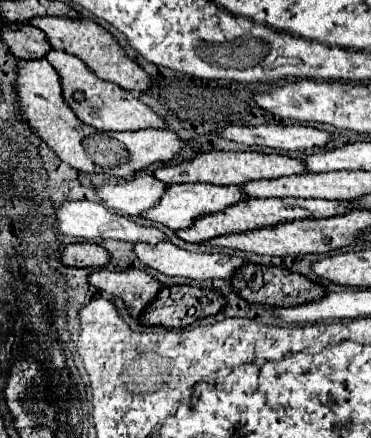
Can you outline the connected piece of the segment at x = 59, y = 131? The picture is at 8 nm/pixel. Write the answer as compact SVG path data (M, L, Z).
M45 59L19 61L17 65L17 105L21 119L55 151L55 155L83 173L103 173L113 177L131 177L153 163L171 161L183 147L183 141L169 129L139 129L139 131L97 131L81 125L69 105L61 97L57 71Z

